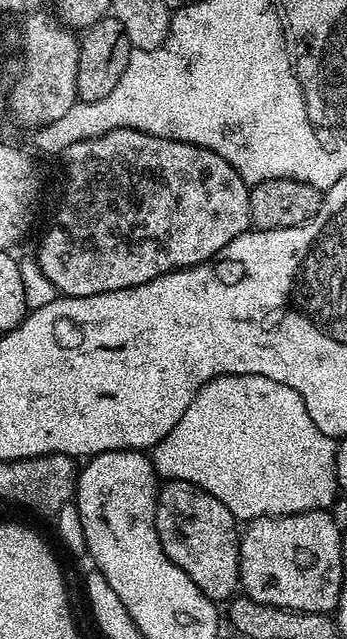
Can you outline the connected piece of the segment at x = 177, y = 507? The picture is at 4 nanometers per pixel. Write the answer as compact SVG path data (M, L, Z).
M172 479L159 486L158 504L154 506L154 524L164 553L181 571L188 573L200 593L215 601L235 598L240 587L240 527L227 507L220 505L220 501L216 501L216 497L212 497L204 489L188 481Z

